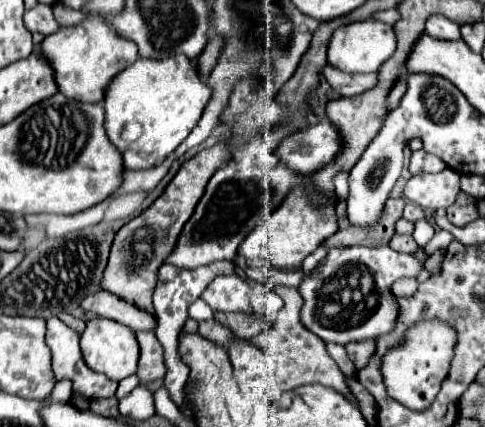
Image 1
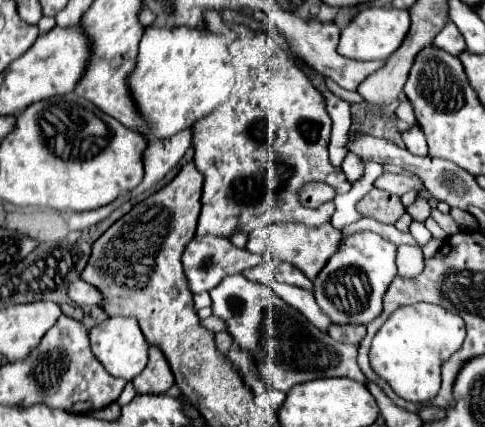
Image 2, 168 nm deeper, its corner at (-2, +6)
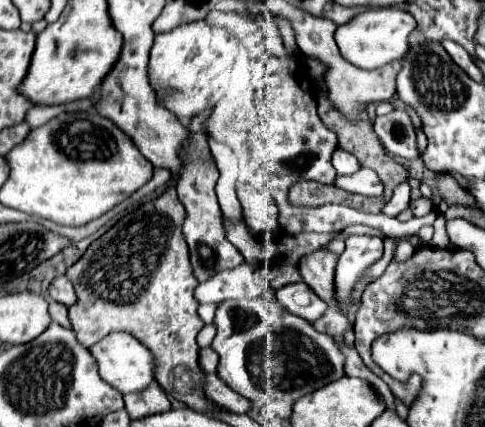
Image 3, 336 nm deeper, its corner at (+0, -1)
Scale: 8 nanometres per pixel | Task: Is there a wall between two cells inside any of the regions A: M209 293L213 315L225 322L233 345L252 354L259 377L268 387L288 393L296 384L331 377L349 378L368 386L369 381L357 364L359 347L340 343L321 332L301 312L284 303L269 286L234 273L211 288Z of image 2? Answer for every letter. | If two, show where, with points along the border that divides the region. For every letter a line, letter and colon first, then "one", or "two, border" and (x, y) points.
A: one

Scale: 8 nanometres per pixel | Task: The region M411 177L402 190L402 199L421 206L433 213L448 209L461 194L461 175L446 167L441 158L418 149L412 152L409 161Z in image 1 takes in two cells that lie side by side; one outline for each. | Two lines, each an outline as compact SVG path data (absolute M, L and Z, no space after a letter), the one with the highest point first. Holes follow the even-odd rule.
M423 149L413 151L409 162L411 176L424 173L437 173L446 169L446 163L441 158L434 156L434 154L429 154Z
M446 167L437 173L424 173L411 176L402 190L402 199L421 206L433 213L439 209L448 209L461 194L461 175Z

